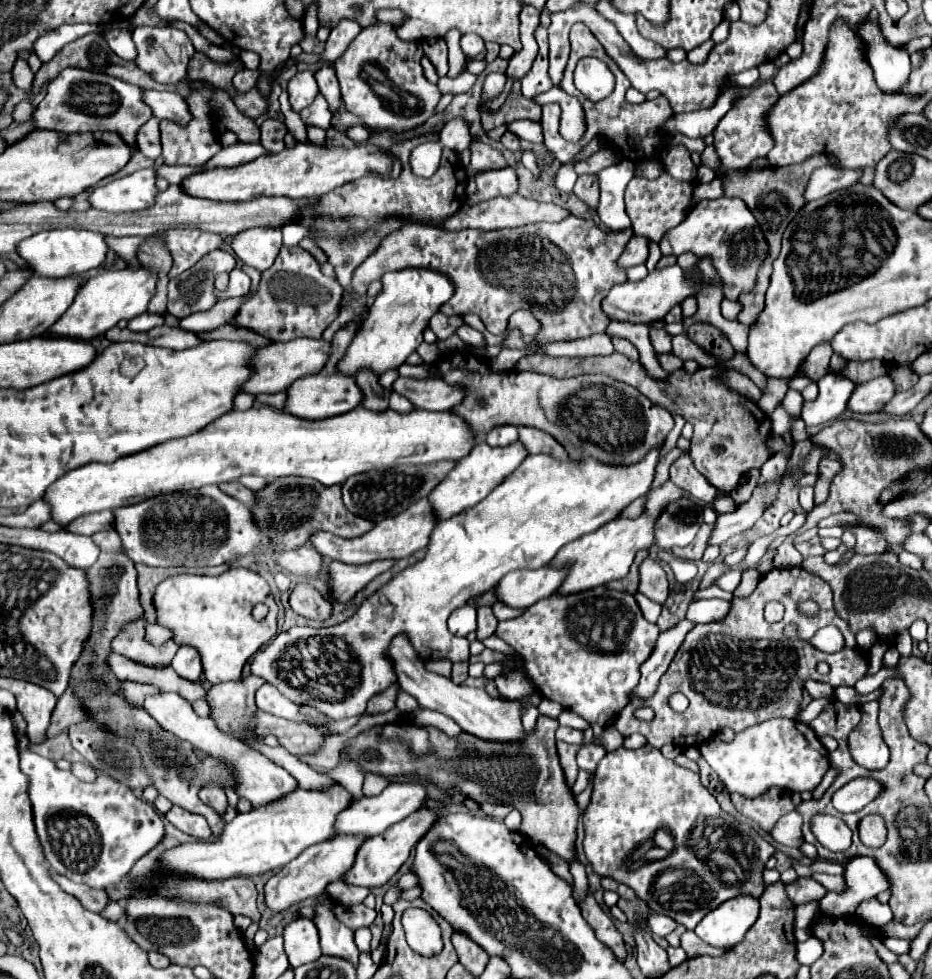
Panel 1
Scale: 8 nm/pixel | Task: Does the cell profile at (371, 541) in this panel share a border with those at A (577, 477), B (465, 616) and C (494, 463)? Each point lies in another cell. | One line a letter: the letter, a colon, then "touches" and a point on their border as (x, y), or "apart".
A: touches (430, 534)
B: apart
C: touches (432, 508)

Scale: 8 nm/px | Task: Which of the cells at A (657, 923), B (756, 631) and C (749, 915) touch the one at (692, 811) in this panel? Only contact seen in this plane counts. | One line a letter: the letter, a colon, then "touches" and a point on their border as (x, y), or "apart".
A: touches (666, 915)
B: touches (653, 746)
C: touches (722, 903)

